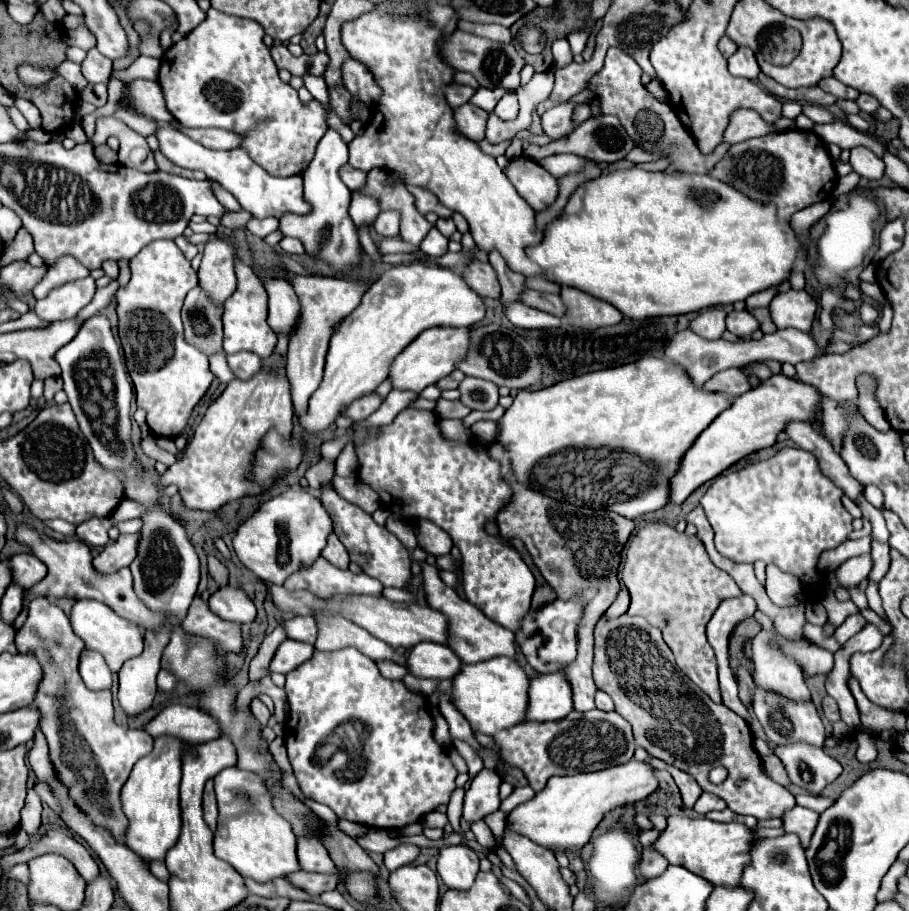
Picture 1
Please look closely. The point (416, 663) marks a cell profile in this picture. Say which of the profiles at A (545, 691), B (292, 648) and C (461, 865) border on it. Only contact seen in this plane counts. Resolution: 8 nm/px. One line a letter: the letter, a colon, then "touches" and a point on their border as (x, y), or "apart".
A: apart
B: apart
C: apart

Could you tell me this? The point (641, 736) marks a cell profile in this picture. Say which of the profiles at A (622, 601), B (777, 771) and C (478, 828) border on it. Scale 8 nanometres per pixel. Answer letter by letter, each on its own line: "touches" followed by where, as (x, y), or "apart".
A: touches (614, 618)
B: touches (768, 776)
C: apart

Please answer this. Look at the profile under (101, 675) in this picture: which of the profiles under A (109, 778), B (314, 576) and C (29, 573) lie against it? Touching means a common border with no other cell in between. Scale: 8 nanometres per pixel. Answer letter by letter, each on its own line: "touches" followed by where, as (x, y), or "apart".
A: touches (81, 676)
B: apart
C: apart

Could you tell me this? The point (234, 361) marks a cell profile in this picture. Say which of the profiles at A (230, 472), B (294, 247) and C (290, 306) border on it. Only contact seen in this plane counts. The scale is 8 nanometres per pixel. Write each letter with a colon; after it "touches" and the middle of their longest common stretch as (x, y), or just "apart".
A: touches (252, 375)
B: apart
C: apart

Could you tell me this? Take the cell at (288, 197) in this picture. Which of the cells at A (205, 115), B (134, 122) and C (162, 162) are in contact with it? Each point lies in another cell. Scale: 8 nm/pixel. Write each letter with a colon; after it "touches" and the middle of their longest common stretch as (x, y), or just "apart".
A: touches (263, 166)
B: touches (150, 122)
C: touches (181, 166)

